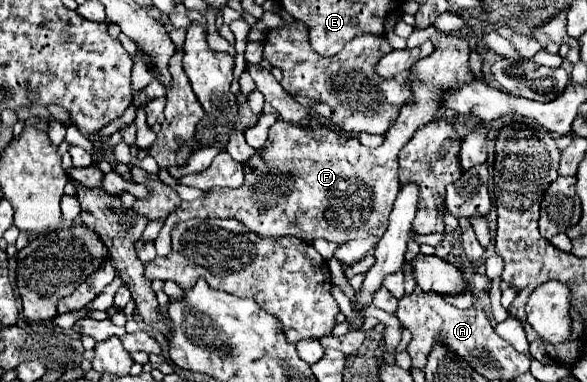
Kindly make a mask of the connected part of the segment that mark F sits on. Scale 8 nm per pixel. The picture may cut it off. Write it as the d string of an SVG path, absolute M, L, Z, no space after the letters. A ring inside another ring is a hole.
M443 36L439 40L437 50L419 60L413 66L413 76L409 76L413 96L401 108L401 114L393 122L393 126L385 132L385 140L379 148L365 148L353 136L339 136L331 126L311 118L307 126L293 122L275 122L269 130L271 146L255 150L255 154L245 162L245 182L239 188L211 188L203 198L193 202L183 202L177 208L179 220L189 218L235 218L243 222L249 230L257 232L261 238L279 238L279 236L297 236L303 242L313 242L313 238L323 236L329 242L345 242L361 236L383 236L387 230L387 220L397 198L399 186L399 164L397 154L413 138L415 130L423 124L431 122L439 110L445 94L453 88L469 84L475 74L469 70L469 44L461 36Z

